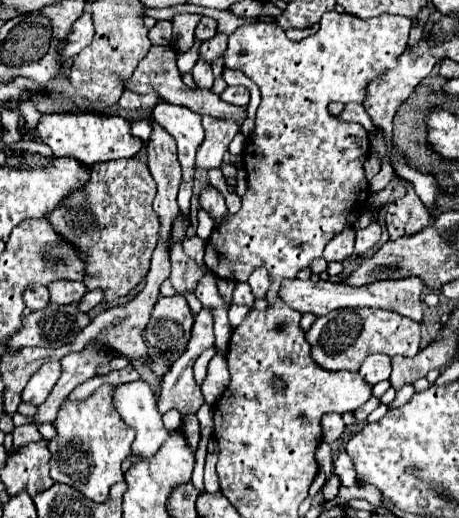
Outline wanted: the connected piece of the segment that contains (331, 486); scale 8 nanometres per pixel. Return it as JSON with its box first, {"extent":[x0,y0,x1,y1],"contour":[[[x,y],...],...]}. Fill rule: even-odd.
{"extent":[322,475,340,501],"contour":[[[332,475],[330,479],[326,479],[326,483],[322,487],[324,501],[332,501],[336,497],[336,493],[338,493],[338,487],[340,487],[340,479],[336,475]]]}

